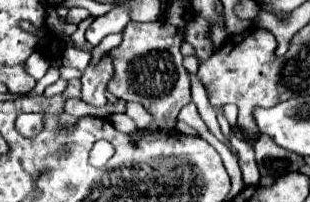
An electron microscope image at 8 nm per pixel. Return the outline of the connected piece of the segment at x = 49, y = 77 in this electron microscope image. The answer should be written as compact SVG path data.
M50 67L44 77L36 83L35 87L30 92L28 92L28 94L21 95L21 98L24 96L38 96L40 94L43 94L44 90L49 85L59 80L59 78L59 68Z

